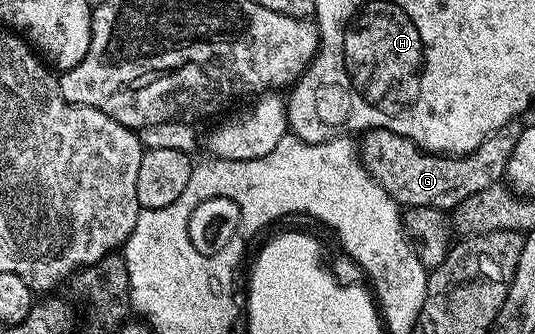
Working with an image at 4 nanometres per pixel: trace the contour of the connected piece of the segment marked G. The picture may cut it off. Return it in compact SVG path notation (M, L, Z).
M370 128L358 140L360 162L364 169L376 179L395 198L397 204L413 208L414 206L430 206L441 210L451 210L459 200L467 198L470 190L475 190L489 183L488 168L484 164L476 164L468 176L465 161L443 154L425 152L423 148L402 138L402 134L394 134L385 128Z

